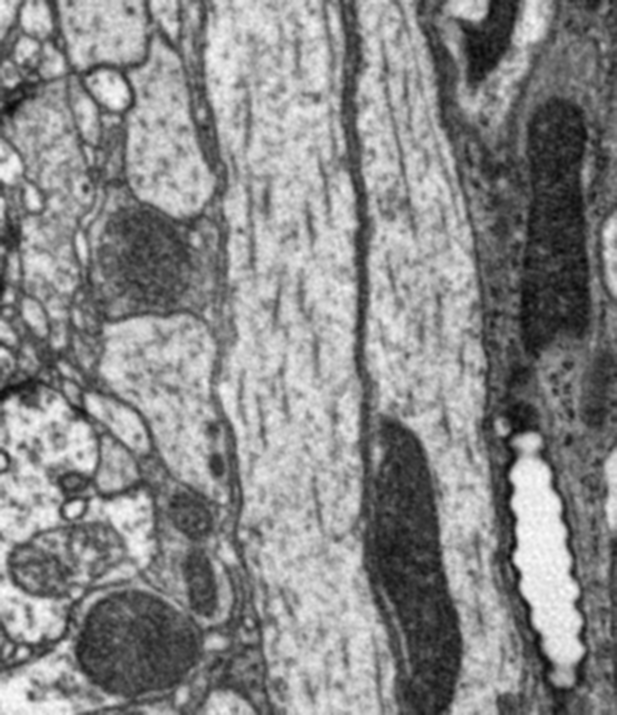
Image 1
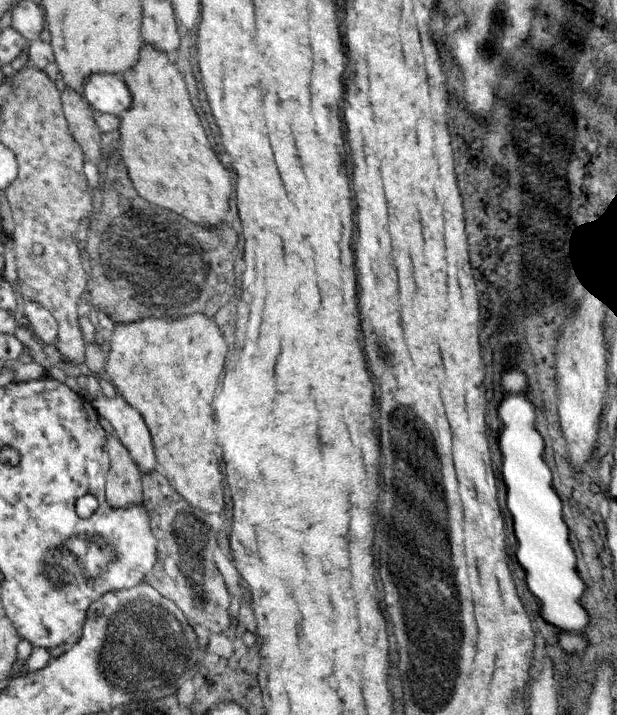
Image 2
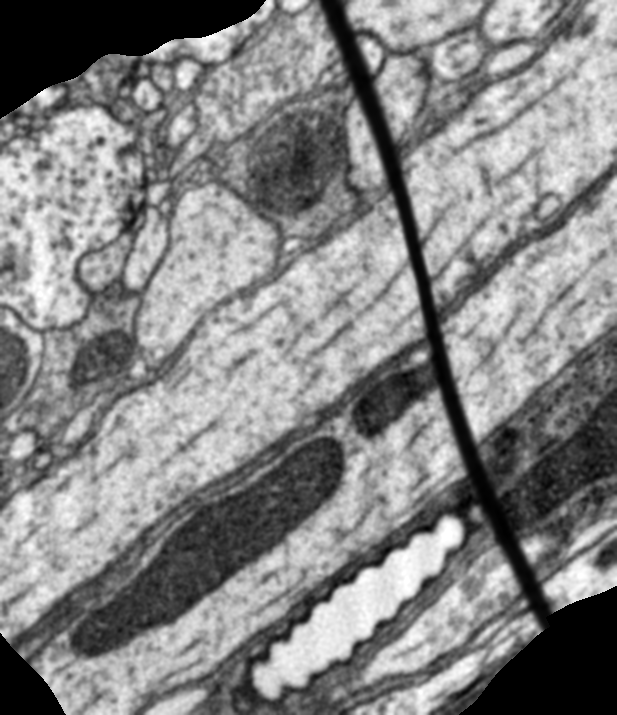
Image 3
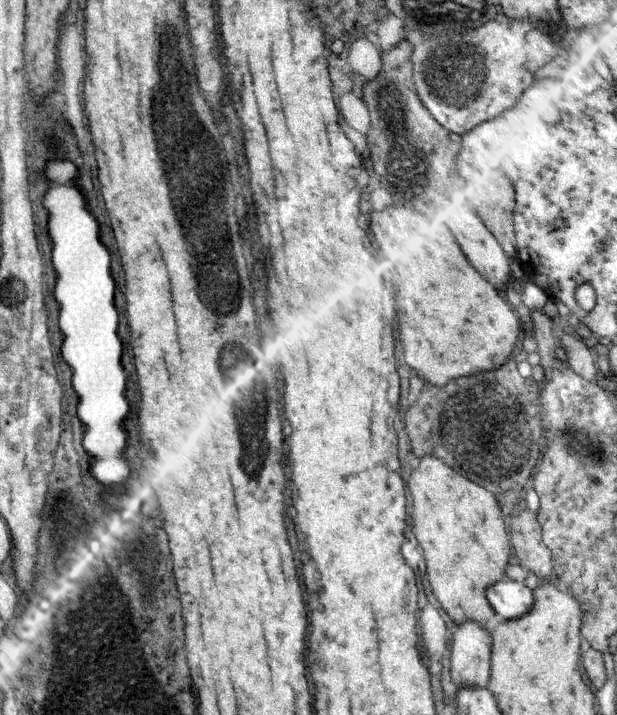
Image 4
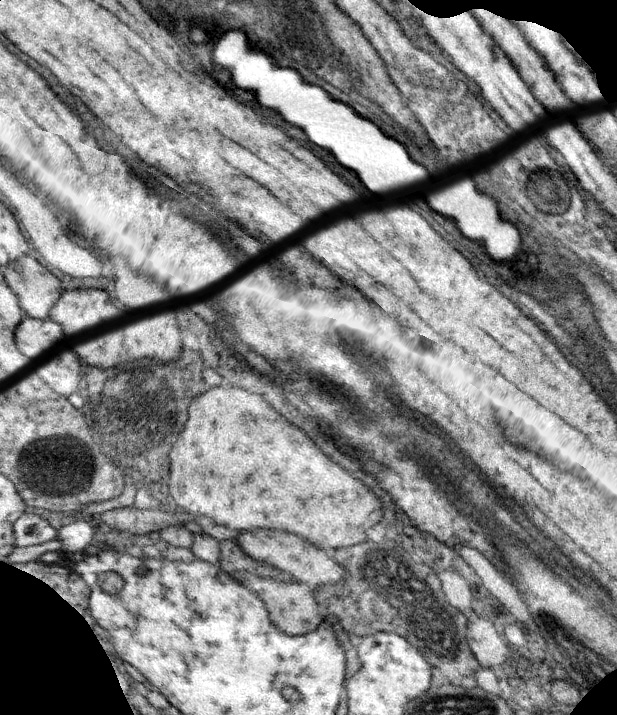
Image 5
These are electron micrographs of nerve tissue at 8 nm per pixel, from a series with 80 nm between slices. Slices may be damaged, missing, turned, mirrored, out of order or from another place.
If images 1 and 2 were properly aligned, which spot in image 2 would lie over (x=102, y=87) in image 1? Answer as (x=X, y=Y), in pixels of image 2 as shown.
(x=95, y=85)

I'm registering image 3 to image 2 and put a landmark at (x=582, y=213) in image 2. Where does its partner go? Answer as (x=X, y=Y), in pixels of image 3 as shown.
(x=556, y=522)

